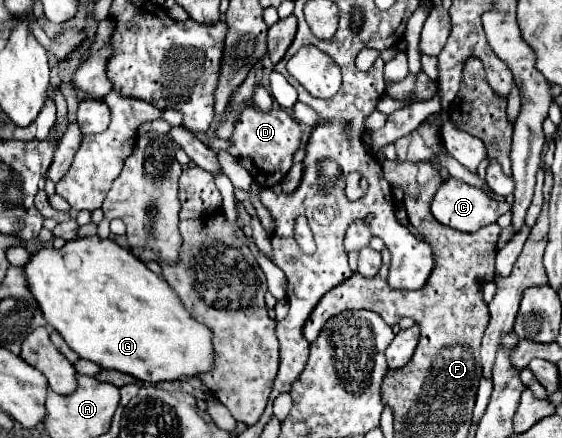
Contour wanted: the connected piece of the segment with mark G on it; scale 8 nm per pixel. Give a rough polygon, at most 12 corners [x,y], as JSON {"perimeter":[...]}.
{"perimeter":[[116,240],[22,272],[80,358],[142,382],[212,368],[212,332]]}

